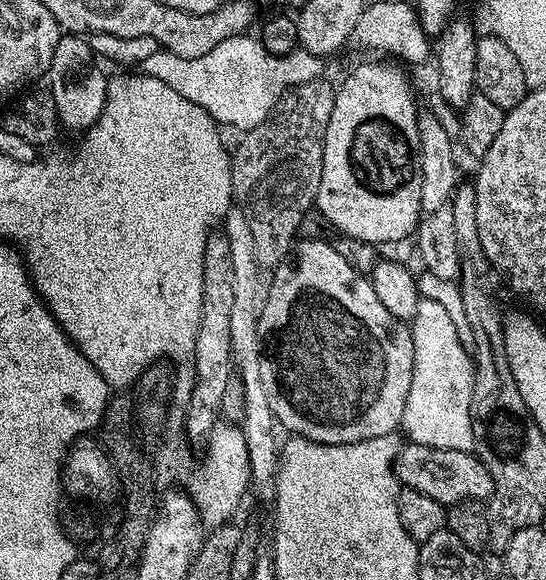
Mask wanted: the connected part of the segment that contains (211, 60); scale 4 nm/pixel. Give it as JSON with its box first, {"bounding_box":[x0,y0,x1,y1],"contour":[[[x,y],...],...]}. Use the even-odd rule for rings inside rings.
{"bounding_box":[139,36,323,131],"contour":[[[249,36],[223,39],[223,43],[211,47],[207,55],[199,55],[195,59],[183,59],[160,48],[141,62],[139,69],[149,77],[167,83],[167,87],[172,87],[174,91],[179,91],[183,99],[199,103],[207,115],[214,117],[218,126],[230,125],[233,129],[248,131],[266,121],[293,86],[318,80],[322,76],[323,65],[322,58],[300,47],[276,57],[261,46],[256,36]]]}

